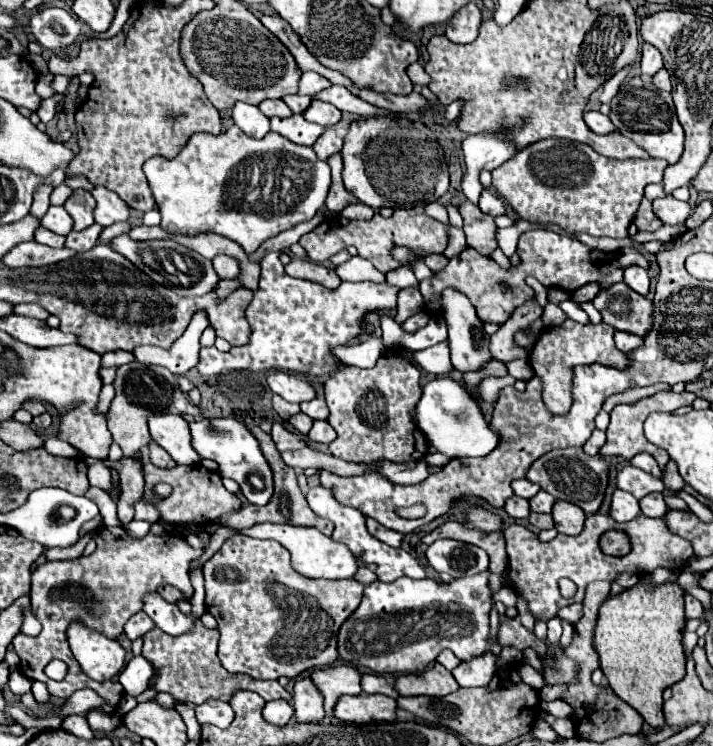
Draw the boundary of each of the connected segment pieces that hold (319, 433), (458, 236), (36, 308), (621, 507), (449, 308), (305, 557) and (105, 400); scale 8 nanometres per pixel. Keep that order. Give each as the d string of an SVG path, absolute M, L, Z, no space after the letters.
M313 421L313 427L311 431L307 433L307 437L315 443L325 443L329 445L333 439L335 439L335 431L333 427L327 423L327 421Z
M451 227L449 231L449 245L445 249L445 257L457 257L457 253L461 249L467 249L467 243L465 243L465 235L461 229L455 229Z
M37 303L15 305L15 307L13 307L13 313L17 313L17 315L27 315L27 317L35 317L35 319L43 319L43 321L49 317L49 313L47 313L41 305L37 305Z
M619 489L613 493L613 501L611 501L611 511L609 511L609 515L611 515L617 523L631 521L631 519L635 519L639 513L641 513L639 501L637 501L631 493L619 491Z
M445 289L443 299L441 299L443 311L445 311L445 321L449 329L449 347L451 347L451 361L457 371L481 371L493 357L489 351L491 339L483 329L483 323L479 321L475 307L469 303L469 299L455 291L455 289Z
M259 523L251 529L239 531L243 535L251 535L255 539L273 539L281 543L291 553L291 565L297 569L297 573L309 577L309 579L347 579L353 577L357 571L357 559L353 553L335 541L331 541L327 535L319 533L313 527L293 527L285 523Z
M102 387L99 395L99 405L97 405L97 411L99 411L99 413L107 413L114 396L114 387Z

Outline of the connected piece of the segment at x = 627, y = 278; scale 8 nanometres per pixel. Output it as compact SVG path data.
M627 267L625 269L625 275L623 275L623 281L633 289L637 291L639 295L647 295L649 293L649 277L647 277L647 271L641 269L641 267Z

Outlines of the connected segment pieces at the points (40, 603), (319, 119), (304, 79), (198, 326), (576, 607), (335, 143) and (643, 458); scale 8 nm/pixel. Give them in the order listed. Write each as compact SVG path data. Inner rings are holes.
M101 527L93 531L93 539L97 541L97 549L89 557L79 557L73 561L47 561L33 571L31 611L43 629L35 637L17 633L13 639L13 649L21 659L19 671L29 679L43 681L51 695L67 699L73 691L89 687L107 699L107 705L99 709L113 713L123 697L123 687L113 687L113 681L103 685L85 677L77 661L73 661L73 653L65 641L65 629L69 629L73 621L81 621L109 639L119 639L129 617L141 611L141 597L145 597L145 593L157 593L161 585L169 583L191 599L193 587L189 581L189 567L203 555L203 551L191 549L179 533L165 533L163 537L147 533L143 539L133 539L123 527ZM51 659L61 659L67 663L67 675L63 681L53 681L43 673Z
M313 99L311 105L309 105L309 109L305 109L303 117L307 121L311 121L311 123L327 127L327 125L333 125L333 123L337 123L341 119L341 111L337 107L333 107L333 105L329 105L329 103Z
M305 71L301 75L301 81L299 81L299 93L301 95L315 95L317 91L321 89L327 89L331 85L329 79L321 77L319 73L313 73L313 71Z
M197 311L191 319L187 331L169 349L145 345L145 347L137 347L133 351L133 355L139 363L161 365L161 367L169 369L173 375L183 375L191 367L195 367L199 361L199 347L201 347L199 337L207 325L209 325L209 321L207 321L205 313Z
M573 603L571 605L568 605L560 609L557 613L557 616L565 619L569 623L575 624L582 617L582 604Z
M329 127L329 129L325 129L325 133L315 141L313 151L317 153L317 157L319 157L321 161L327 161L331 155L339 153L341 147L343 147L343 139L337 135L335 129Z
M647 453L635 455L635 457L631 459L631 465L633 465L633 467L639 467L639 469L643 469L643 471L647 471L647 473L653 475L653 477L661 477L661 469L659 469L657 461L655 461L653 457L649 457Z

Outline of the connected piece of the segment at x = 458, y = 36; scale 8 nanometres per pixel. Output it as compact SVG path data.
M471 1L471 3L465 5L461 11L457 11L457 15L453 15L453 19L447 23L445 35L447 35L453 43L471 43L471 41L477 39L481 21L483 21L481 11L479 11L479 7Z

